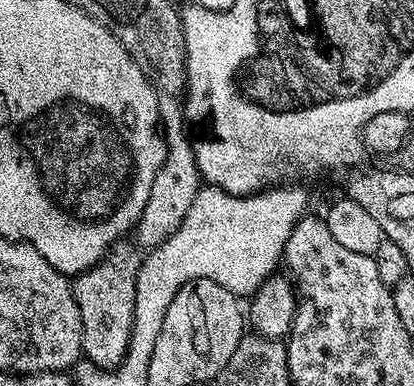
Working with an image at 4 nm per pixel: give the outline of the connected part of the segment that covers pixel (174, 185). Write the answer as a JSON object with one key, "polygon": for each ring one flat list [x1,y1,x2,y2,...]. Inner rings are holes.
{"polygon":[[160,84,153,87,158,98,159,114,161,116,161,129,167,146,163,166,155,175,154,183,150,188,150,197,139,216,139,221,134,229,137,243,145,249,151,250,166,240,185,217,186,210,196,197,197,190,202,186,200,173,197,170,196,160,191,154,191,141,186,140,186,121,184,118,183,101,181,92,164,92]]}

